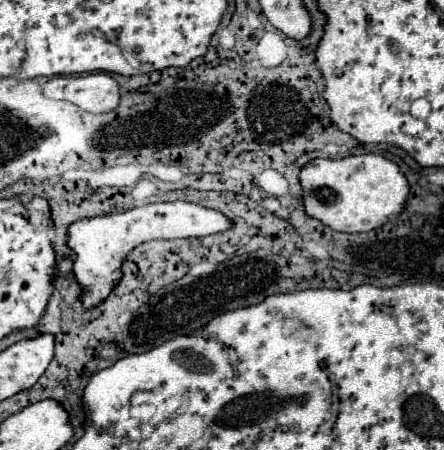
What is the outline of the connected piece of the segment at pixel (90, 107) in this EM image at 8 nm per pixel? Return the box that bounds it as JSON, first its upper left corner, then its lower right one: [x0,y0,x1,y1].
[43,73,119,113]

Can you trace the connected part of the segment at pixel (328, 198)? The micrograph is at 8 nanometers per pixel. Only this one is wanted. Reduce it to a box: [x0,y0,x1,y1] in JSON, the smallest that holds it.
[299,153,409,233]

